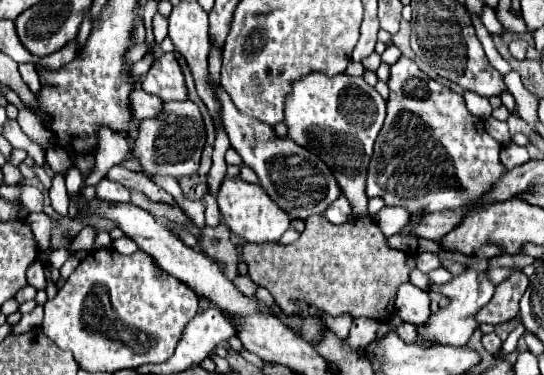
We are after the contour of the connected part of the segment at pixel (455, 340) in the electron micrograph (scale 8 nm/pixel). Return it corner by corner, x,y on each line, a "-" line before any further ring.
483,246
483,248
477,252
477,258
481,258
481,260
475,262
475,264
469,264
469,266
467,266
469,270
467,270
465,274
455,276
449,284
434,284
434,288
431,288
431,290
449,296
449,298
451,298
451,304
449,304
447,308
439,308
439,312
433,314
433,316
425,322
425,326
419,328
419,338
425,340
425,342
419,342
421,346
427,346
427,342
433,342
433,340
437,340
437,342
441,342
441,344
445,344
445,346
465,346
465,344
467,344
467,340
469,340
469,336
471,336
471,332
473,332
473,330
467,330
467,320
475,320
475,312
477,312
479,308
483,308
483,306
491,300
491,296
493,296
495,284
491,284
491,282
485,278
483,272
489,268
489,266
487,266
487,258
497,256
497,254
503,254
503,250
501,250
499,246
487,246
487,248

